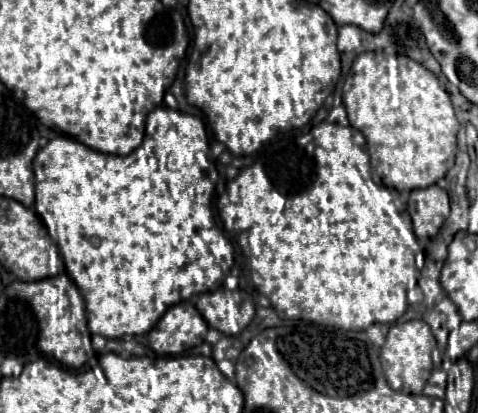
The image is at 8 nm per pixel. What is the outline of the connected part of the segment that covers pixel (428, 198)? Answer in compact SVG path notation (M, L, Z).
M435 184L423 190L413 190L407 200L407 210L417 238L433 238L449 216L449 196Z

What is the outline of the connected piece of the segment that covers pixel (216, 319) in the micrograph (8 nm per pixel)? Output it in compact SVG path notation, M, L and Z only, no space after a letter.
M219 288L201 294L195 302L205 322L225 336L237 336L255 316L255 306L245 290Z

